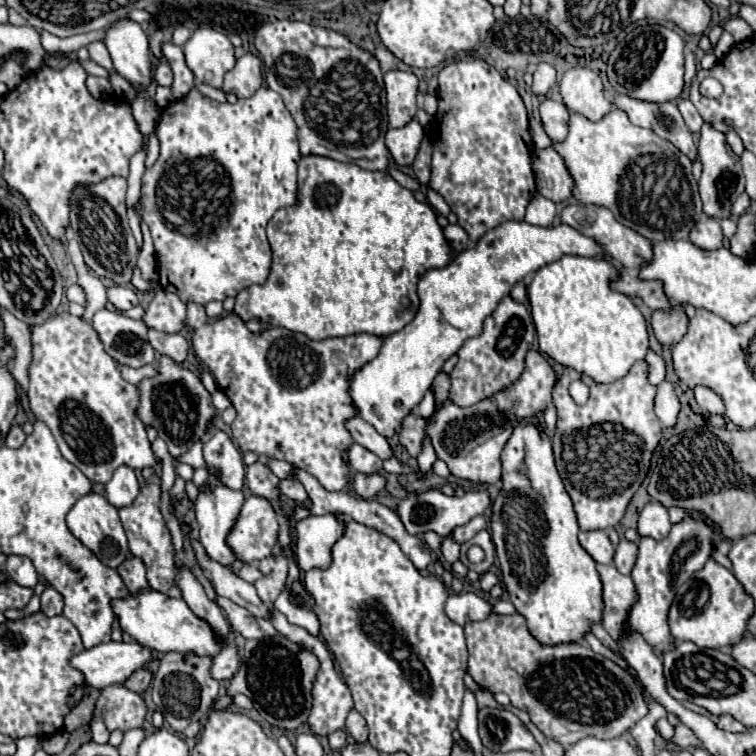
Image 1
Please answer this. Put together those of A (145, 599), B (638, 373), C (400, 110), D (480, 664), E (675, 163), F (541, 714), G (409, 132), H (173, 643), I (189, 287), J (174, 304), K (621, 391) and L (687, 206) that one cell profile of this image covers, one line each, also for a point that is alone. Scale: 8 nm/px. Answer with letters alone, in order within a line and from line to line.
A H
B K
C
D F
E L
G
I
J

